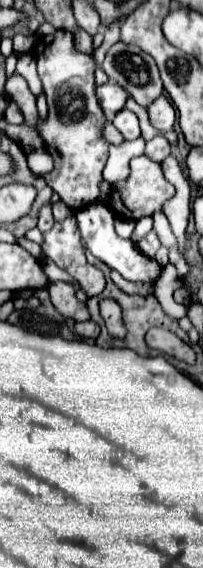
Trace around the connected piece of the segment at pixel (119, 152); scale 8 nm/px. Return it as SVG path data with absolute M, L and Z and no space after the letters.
M137 138L137 140L131 140L131 142L125 140L119 146L111 144L109 146L109 160L107 160L107 166L103 170L103 178L109 184L115 184L115 182L119 182L119 178L125 178L127 172L129 172L127 162L133 156L143 154L143 150L145 150L145 140L143 138Z

